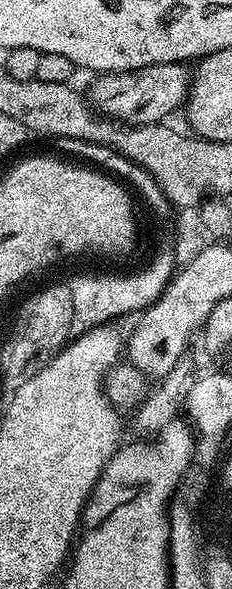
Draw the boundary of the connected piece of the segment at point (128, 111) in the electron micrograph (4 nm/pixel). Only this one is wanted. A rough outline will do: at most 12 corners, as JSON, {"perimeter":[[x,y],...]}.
{"perimeter":[[189,65],[104,74],[87,93],[117,122],[159,124],[185,107]]}

